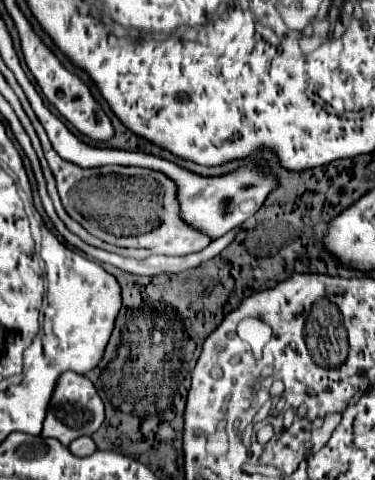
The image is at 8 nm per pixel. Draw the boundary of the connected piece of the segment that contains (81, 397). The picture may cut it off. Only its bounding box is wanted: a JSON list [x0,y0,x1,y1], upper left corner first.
[42,373,104,445]

